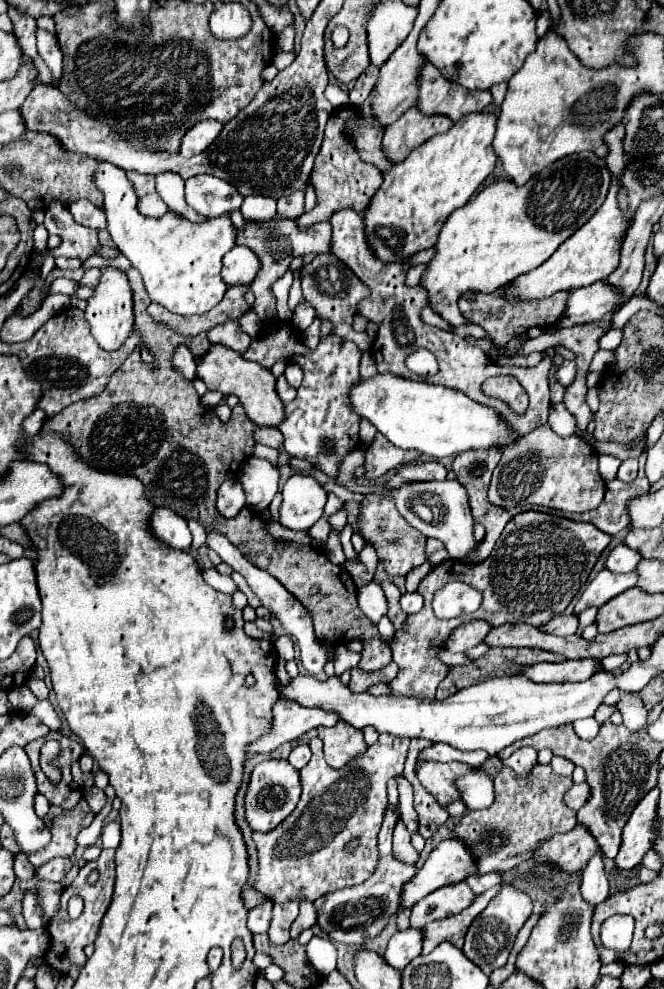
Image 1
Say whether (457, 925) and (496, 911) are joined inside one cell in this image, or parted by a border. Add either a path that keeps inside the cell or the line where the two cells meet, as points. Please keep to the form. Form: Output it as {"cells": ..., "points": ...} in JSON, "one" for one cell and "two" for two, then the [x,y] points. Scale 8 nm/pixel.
{"cells":"two","points":[[462,949],[464,937],[469,926],[489,905],[489,902],[496,896],[496,893],[501,891],[502,885]]}

